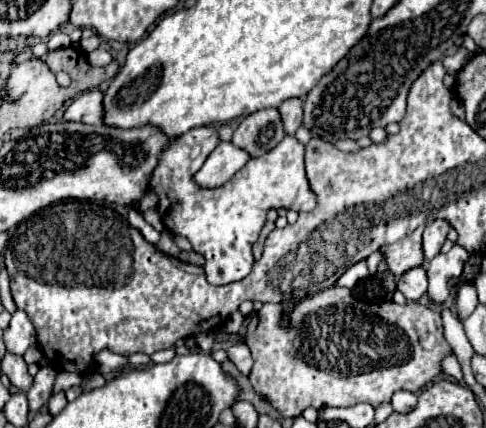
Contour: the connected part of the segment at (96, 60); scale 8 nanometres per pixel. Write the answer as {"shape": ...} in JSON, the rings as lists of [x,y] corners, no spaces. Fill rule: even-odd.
{"shape":[[[97,48],[91,54],[87,54],[87,60],[91,66],[107,66],[107,64],[111,64],[111,54],[103,48]]]}

